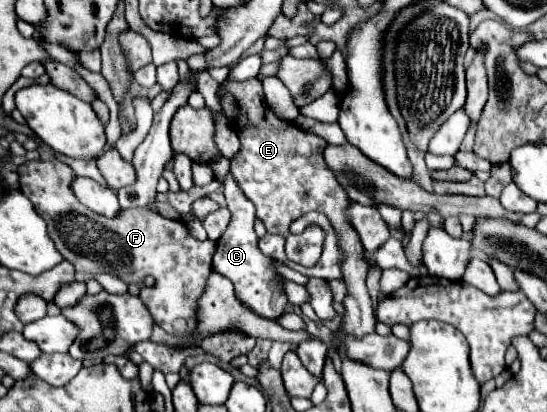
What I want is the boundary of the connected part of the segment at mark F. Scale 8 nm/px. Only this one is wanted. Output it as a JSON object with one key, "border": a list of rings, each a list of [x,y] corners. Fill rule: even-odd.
{"border":[[[30,160],[18,168],[20,172],[20,190],[32,202],[34,210],[42,216],[48,226],[48,234],[54,240],[58,252],[76,268],[76,272],[108,272],[118,276],[120,280],[134,282],[140,286],[140,296],[148,310],[154,316],[154,322],[172,336],[192,336],[196,328],[196,302],[204,292],[206,280],[212,272],[212,256],[216,252],[216,242],[212,240],[196,240],[190,236],[186,224],[182,220],[168,220],[162,218],[158,212],[150,210],[122,210],[116,218],[104,218],[80,204],[72,192],[72,180],[76,178],[74,170],[60,162],[44,162],[44,160]],[[152,278],[152,286],[144,286],[144,280]]]}

